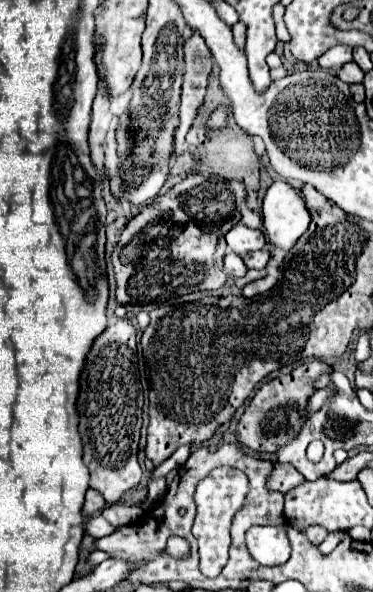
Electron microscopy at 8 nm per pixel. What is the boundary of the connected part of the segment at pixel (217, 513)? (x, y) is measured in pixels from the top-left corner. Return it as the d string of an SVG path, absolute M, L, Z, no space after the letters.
M230 466L212 470L212 474L208 474L208 478L204 478L196 490L198 514L192 528L196 540L230 540L232 518L236 516L238 510L242 510L246 494L248 494L248 476L242 470Z

